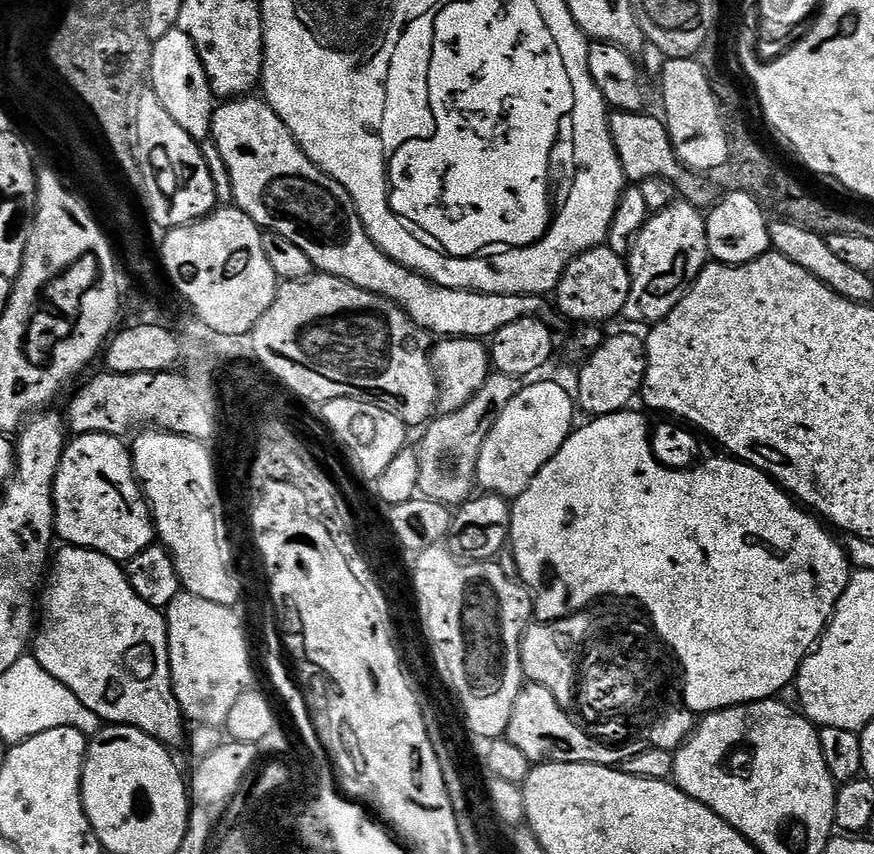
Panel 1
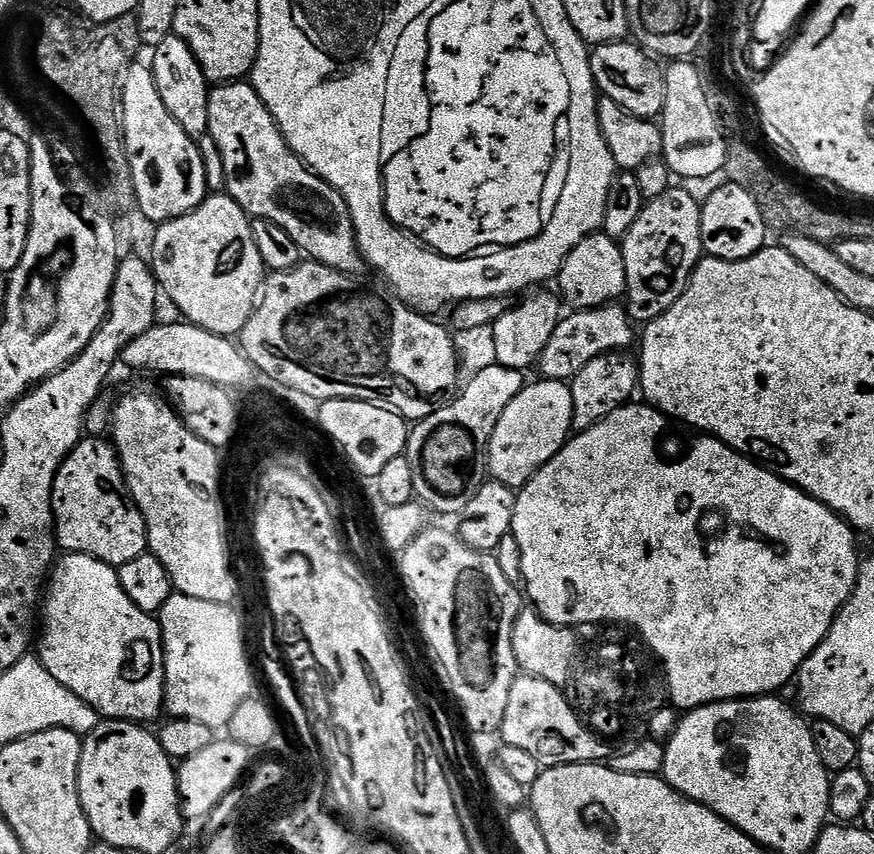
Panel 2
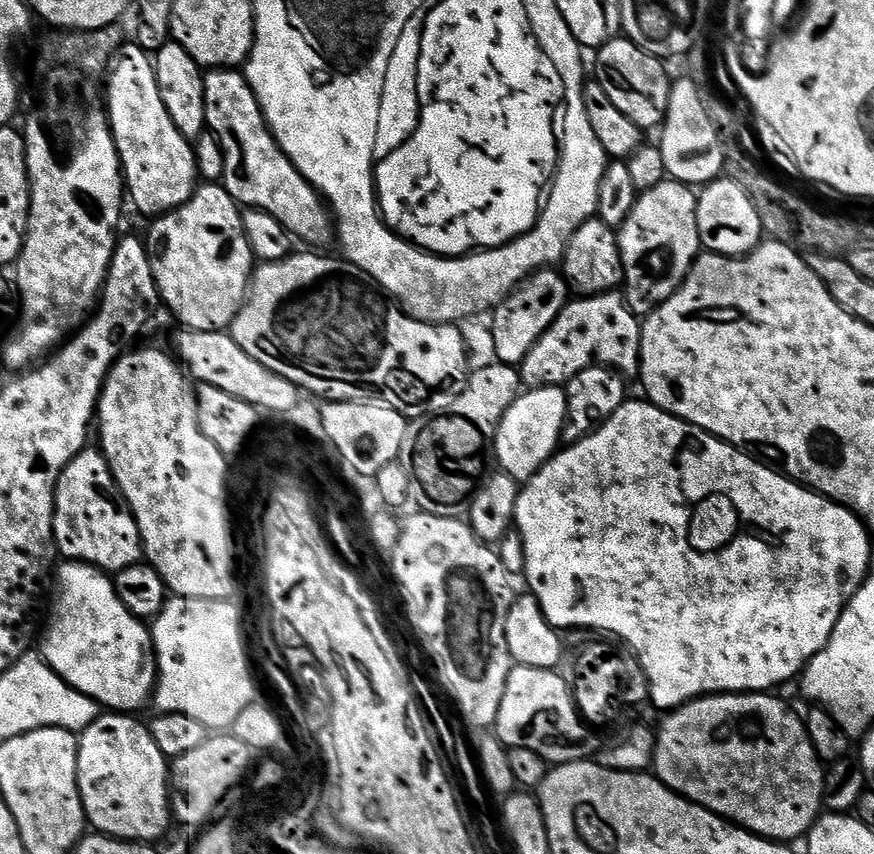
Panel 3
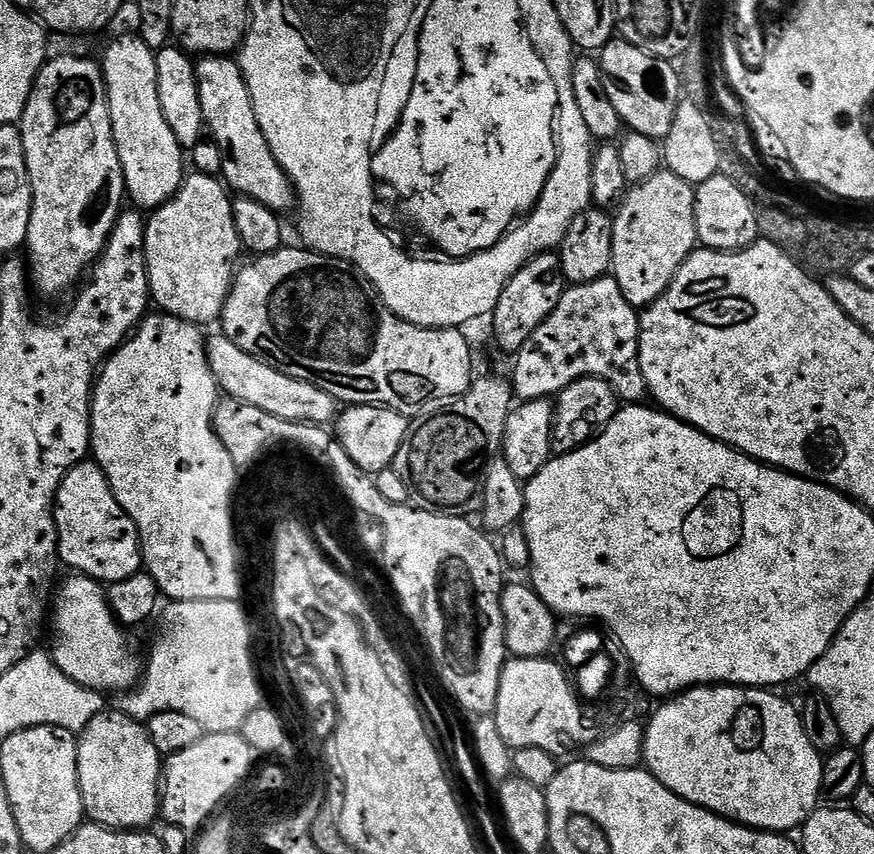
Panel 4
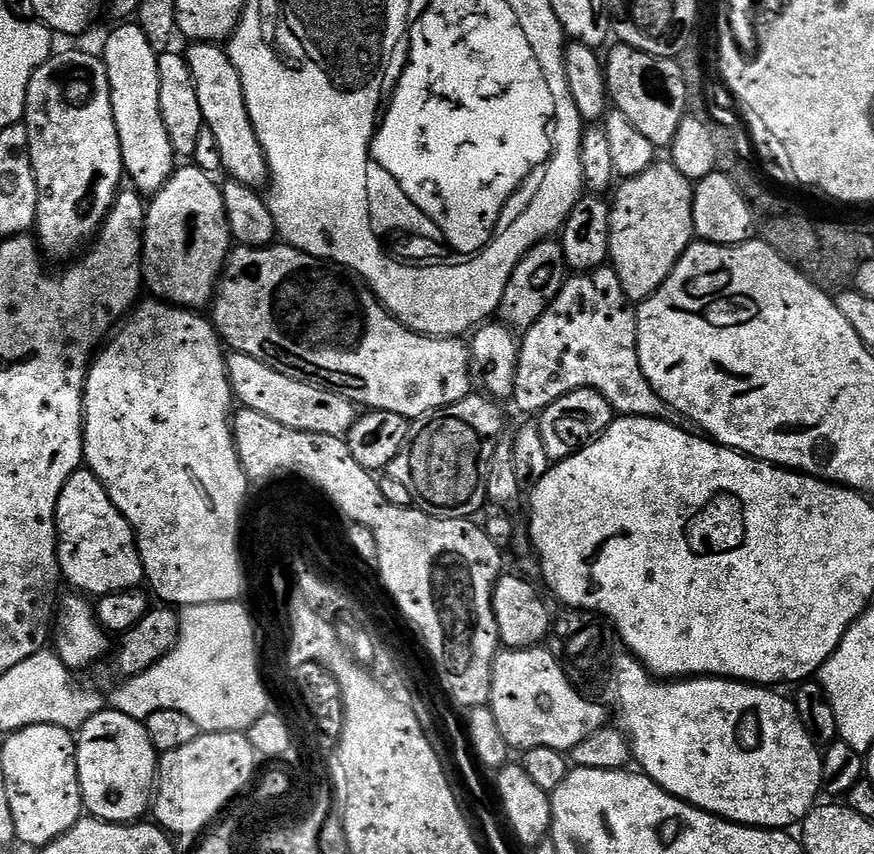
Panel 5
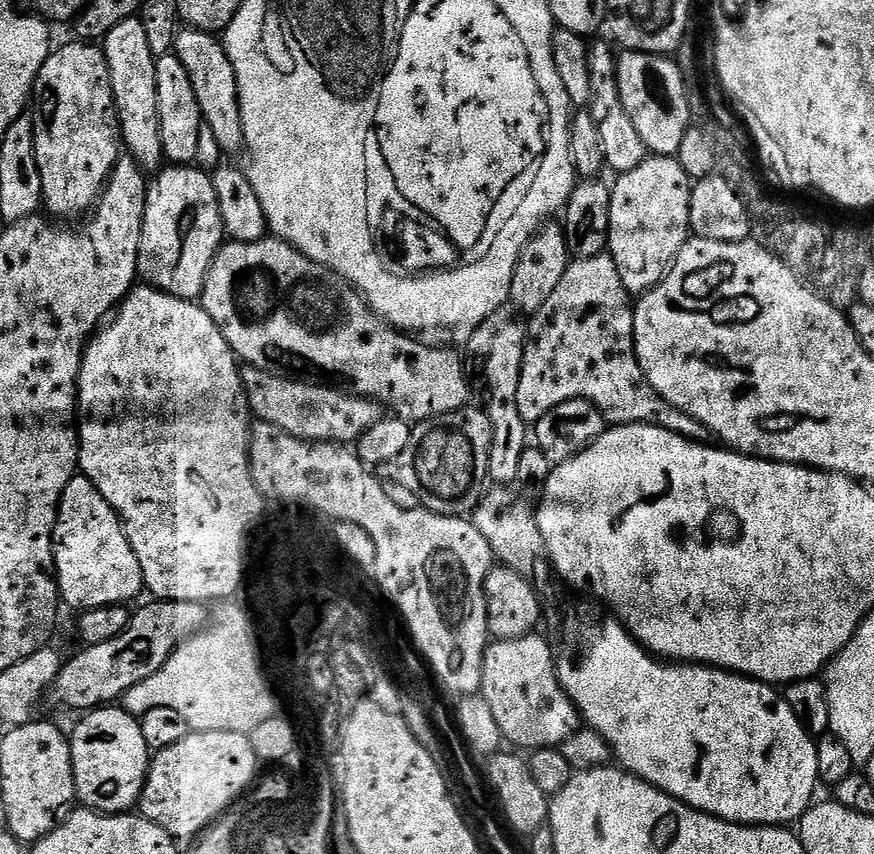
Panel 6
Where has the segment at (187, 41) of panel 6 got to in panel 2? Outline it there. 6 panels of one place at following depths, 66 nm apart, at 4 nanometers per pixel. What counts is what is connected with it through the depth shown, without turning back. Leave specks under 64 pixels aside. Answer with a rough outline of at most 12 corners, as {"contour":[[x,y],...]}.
{"contour":[[251,83],[209,91],[227,195],[309,261],[365,267],[346,198]]}

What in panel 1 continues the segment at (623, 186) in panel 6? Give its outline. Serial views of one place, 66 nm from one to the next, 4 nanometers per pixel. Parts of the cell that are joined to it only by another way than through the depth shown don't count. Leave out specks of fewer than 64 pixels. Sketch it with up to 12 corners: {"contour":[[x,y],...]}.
{"contour":[[651,213],[623,319],[662,322],[709,263],[705,213]]}

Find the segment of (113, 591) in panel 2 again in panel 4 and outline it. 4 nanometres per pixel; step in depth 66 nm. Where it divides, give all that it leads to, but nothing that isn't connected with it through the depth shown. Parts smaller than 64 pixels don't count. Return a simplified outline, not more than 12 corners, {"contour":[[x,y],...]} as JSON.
{"contour":[[100,581],[54,592],[52,659],[74,682],[123,694],[142,679]]}

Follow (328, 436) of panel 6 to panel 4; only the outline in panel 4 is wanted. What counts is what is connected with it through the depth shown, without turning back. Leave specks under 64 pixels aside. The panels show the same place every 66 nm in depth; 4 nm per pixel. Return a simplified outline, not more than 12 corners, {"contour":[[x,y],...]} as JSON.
{"contour":[[207,341],[225,397],[295,424],[328,426],[337,400],[242,350]]}

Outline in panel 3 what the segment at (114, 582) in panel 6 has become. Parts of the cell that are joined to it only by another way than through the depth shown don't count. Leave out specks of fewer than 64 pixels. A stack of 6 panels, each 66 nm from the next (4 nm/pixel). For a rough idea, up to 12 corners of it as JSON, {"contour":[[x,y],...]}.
{"contour":[[99,447],[56,483],[65,561],[115,574],[144,543]]}

